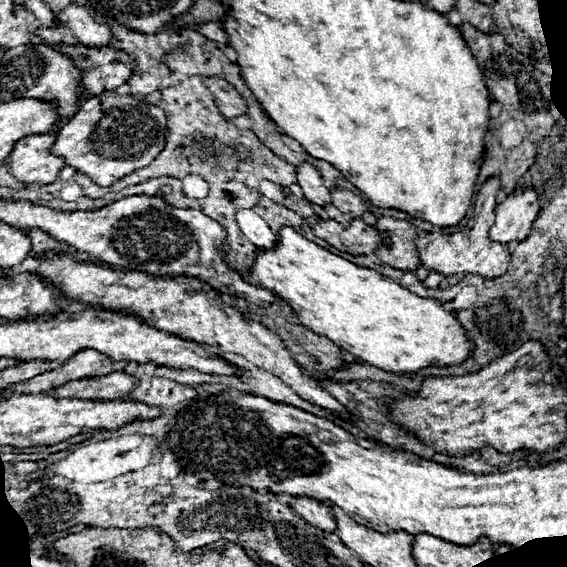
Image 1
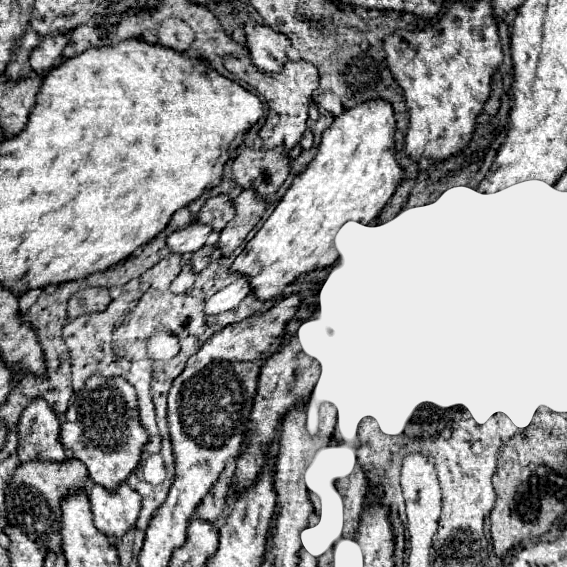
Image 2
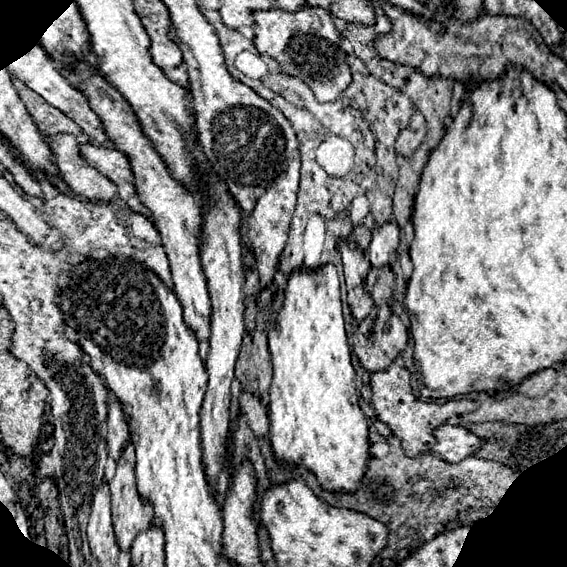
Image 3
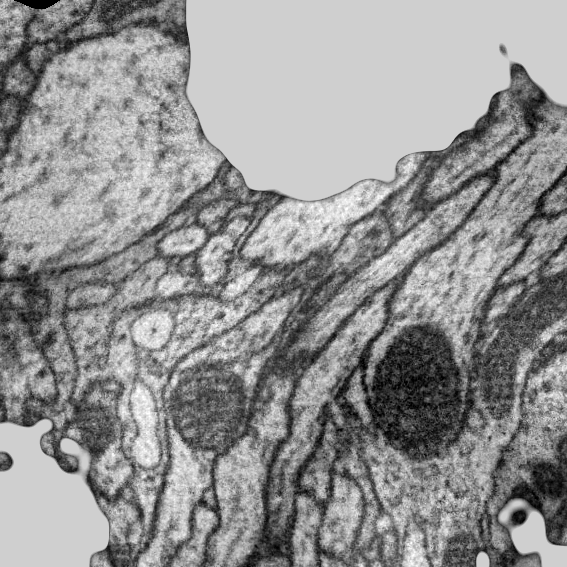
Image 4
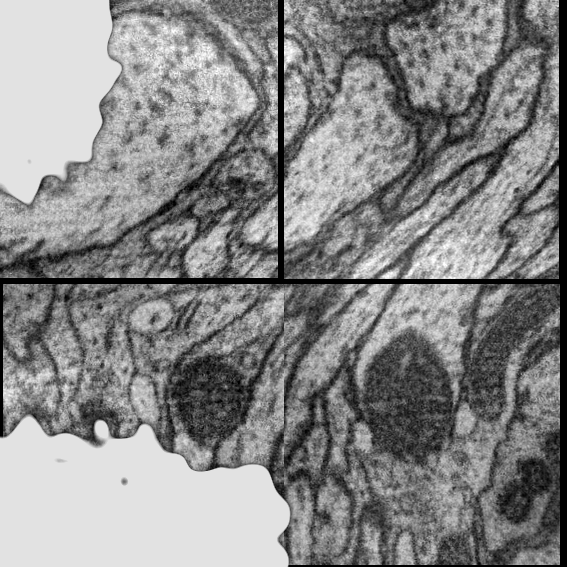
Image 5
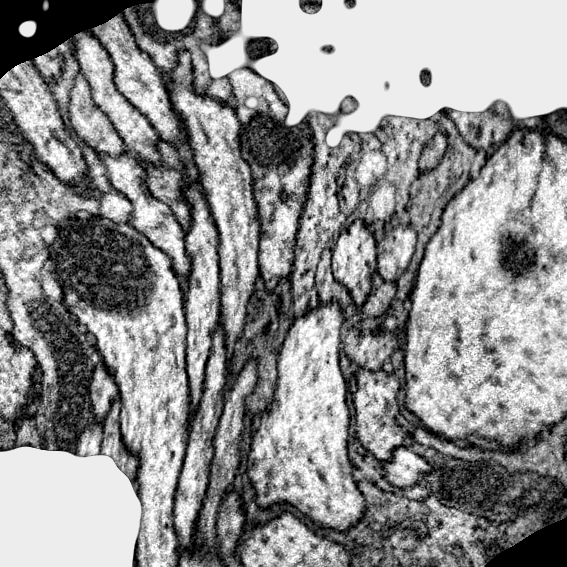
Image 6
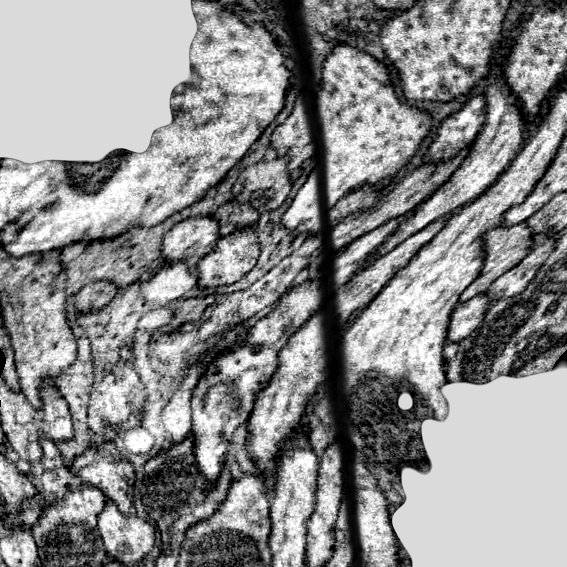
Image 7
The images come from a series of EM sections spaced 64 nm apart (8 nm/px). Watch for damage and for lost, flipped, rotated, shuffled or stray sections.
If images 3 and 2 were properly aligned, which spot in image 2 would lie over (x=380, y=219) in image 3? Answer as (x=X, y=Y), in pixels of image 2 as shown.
(x=170, y=260)

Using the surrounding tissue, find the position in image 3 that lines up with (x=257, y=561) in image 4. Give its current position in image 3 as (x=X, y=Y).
(x=105, y=70)

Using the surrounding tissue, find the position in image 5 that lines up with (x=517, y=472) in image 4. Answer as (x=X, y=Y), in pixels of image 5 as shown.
(x=510, y=470)

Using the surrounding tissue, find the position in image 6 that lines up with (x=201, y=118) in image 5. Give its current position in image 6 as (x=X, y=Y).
(x=442, y=363)

